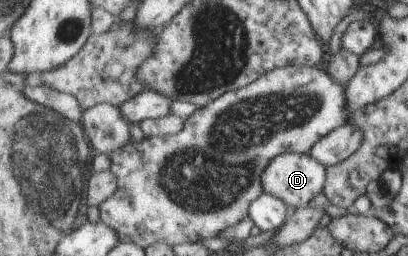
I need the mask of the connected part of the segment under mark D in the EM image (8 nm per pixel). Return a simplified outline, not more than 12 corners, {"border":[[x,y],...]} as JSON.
{"border":[[286,152],[264,170],[266,192],[305,208],[325,191],[327,167]]}

